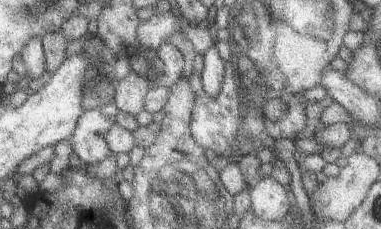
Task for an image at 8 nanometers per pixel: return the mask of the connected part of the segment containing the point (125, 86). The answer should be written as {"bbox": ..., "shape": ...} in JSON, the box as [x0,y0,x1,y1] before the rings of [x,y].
{"bbox":[113,71,149,116],"shape":[[[129,71],[114,87],[113,103],[118,111],[131,116],[143,110],[144,99],[149,91],[148,81],[141,75]]]}

